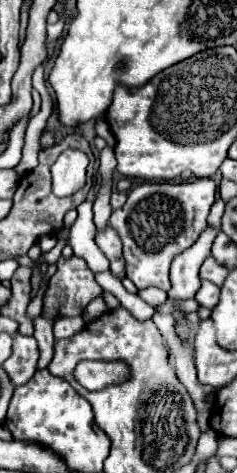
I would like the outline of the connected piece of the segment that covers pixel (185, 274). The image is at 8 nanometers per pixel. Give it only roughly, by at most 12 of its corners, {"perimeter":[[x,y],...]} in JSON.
{"perimeter":[[212,226],[172,260],[170,298],[194,298],[198,270],[210,256]]}

